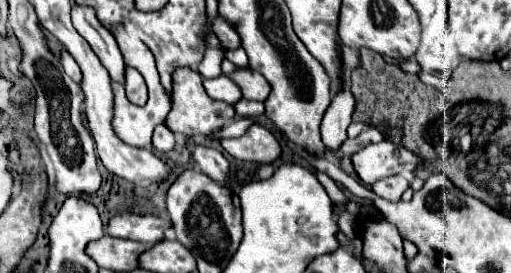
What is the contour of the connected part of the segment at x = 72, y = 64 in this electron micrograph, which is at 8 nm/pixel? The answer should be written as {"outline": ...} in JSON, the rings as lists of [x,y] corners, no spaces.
{"outline":[[[62,51],[62,65],[64,65],[64,71],[70,79],[74,79],[76,83],[82,83],[82,71],[68,51]]]}

